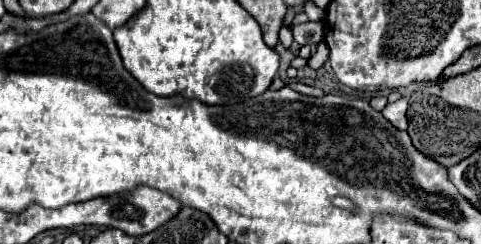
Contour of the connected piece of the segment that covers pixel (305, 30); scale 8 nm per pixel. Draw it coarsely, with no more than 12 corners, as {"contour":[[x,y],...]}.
{"contour":[[287,23],[293,41],[317,45],[323,41],[323,23]]}

